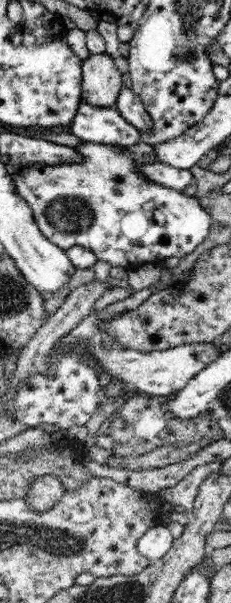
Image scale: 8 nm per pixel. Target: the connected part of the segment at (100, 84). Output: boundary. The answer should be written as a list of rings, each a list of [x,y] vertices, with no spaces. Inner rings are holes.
[[[108,53],[90,54],[82,61],[82,90],[81,98],[93,106],[113,107],[119,91],[124,87],[125,75],[115,65],[113,57]]]

